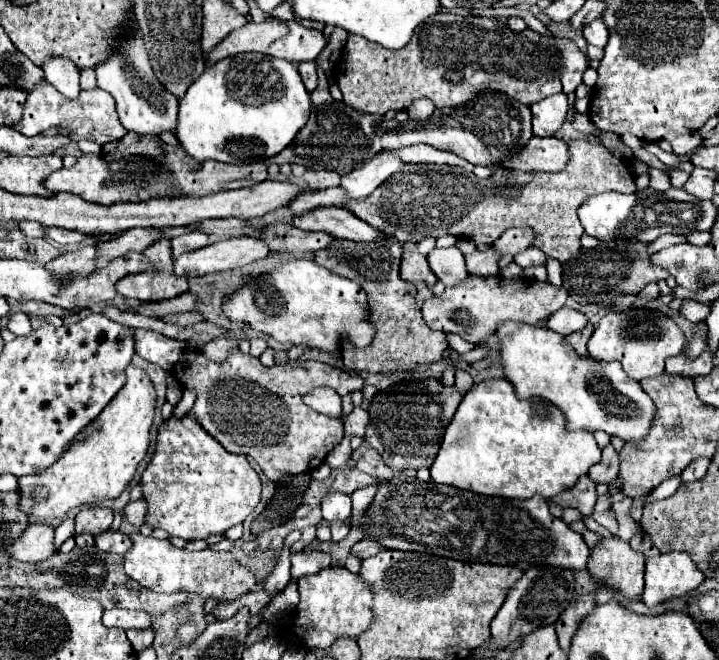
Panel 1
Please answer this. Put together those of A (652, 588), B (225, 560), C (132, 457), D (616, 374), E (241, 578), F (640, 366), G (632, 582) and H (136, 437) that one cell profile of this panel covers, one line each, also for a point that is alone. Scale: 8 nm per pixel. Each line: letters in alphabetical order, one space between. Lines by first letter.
A
B E
C H
D
F
G

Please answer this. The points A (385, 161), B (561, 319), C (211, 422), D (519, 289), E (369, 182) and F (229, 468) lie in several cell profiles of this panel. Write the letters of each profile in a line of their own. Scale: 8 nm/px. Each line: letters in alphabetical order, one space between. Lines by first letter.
A E
B
C
D
F

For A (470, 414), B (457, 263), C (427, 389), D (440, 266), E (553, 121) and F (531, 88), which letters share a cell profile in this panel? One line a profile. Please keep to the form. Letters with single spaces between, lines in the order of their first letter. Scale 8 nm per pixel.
A
B D
C
E
F

